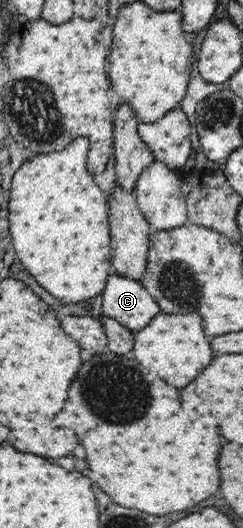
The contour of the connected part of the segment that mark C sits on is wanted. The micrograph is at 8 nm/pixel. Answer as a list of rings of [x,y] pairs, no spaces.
[[[110,274],[103,290],[102,314],[115,319],[133,334],[145,328],[162,310],[140,281]]]

